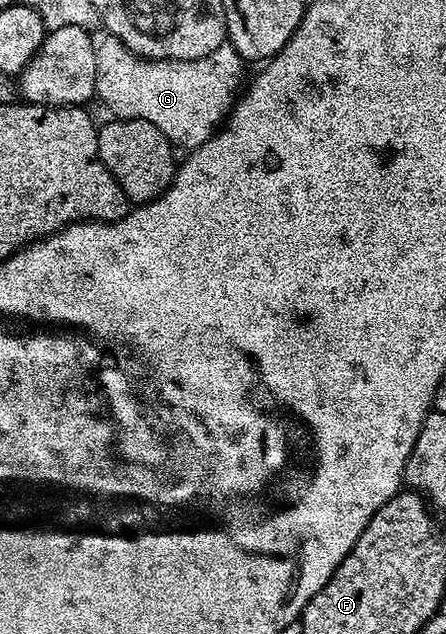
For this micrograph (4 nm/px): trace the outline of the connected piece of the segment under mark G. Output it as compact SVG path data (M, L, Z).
M106 36L103 37L103 39L103 42L99 41L96 46L96 88L94 92L97 101L102 101L103 104L111 110L109 113L113 115L113 117L131 118L132 120L148 120L148 124L156 124L156 128L160 128L160 132L164 132L166 139L175 147L181 148L181 146L183 146L183 151L186 152L198 149L200 144L204 144L208 141L219 127L223 125L224 119L227 117L228 111L231 109L240 87L243 85L242 66L244 67L244 60L240 56L240 52L236 52L229 44L224 44L220 48L216 48L216 52L208 52L208 56L200 56L196 60L172 60L171 58L141 58L140 55L133 54L119 38Z

